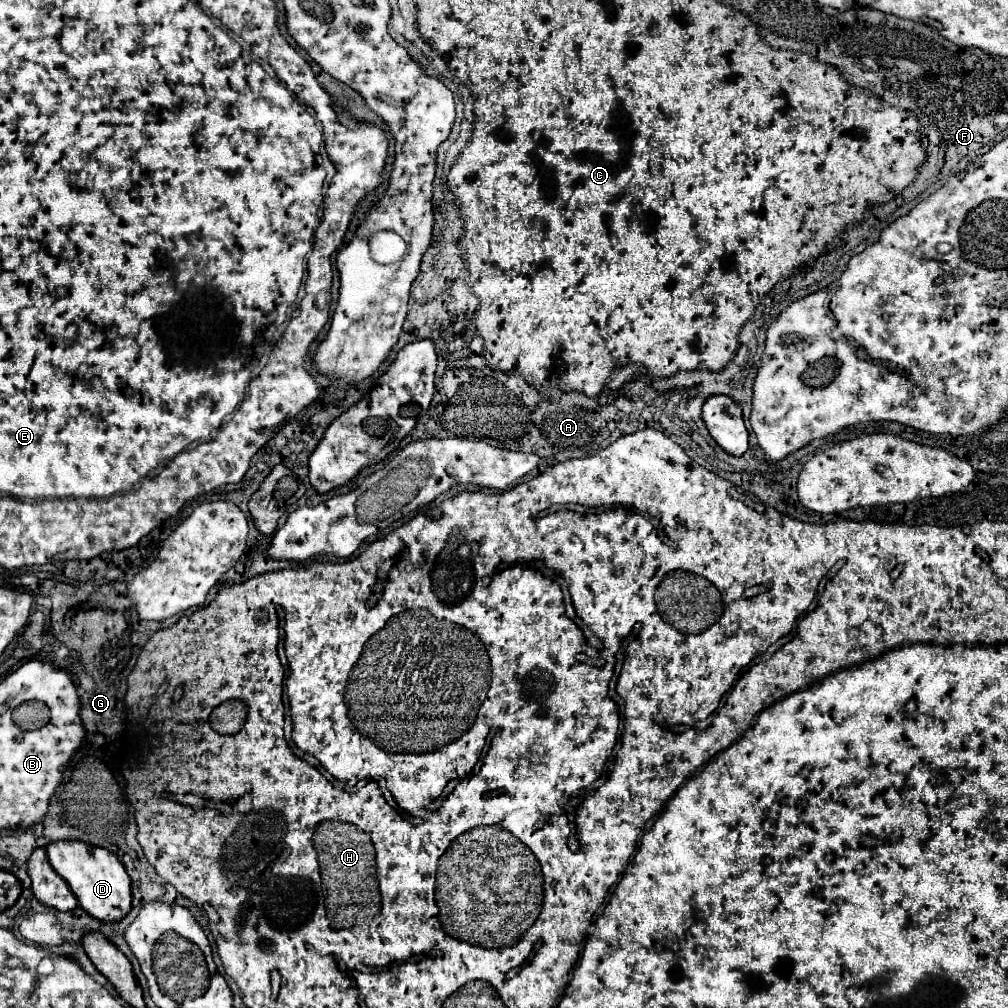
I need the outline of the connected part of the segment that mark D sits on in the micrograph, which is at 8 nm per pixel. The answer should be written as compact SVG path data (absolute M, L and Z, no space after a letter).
M72 839L48 843L46 853L48 853L50 865L70 885L72 893L76 895L80 907L86 913L102 921L116 921L130 911L132 907L130 905L132 901L130 877L124 865L120 863L120 859L116 857L116 853L104 847L96 847L96 845L90 845L84 841L72 841Z

